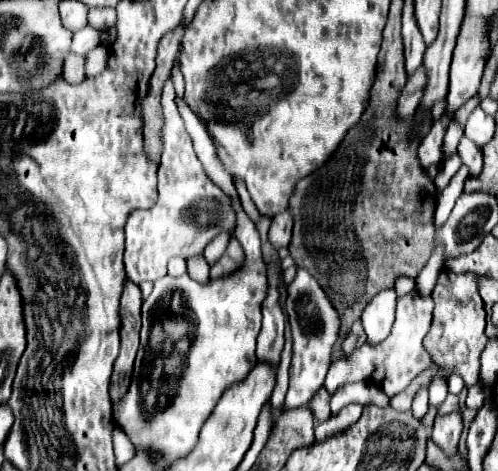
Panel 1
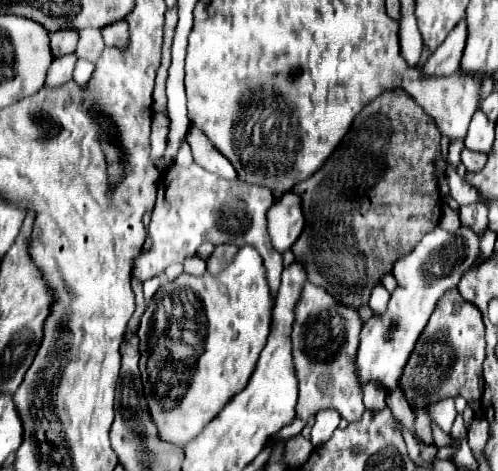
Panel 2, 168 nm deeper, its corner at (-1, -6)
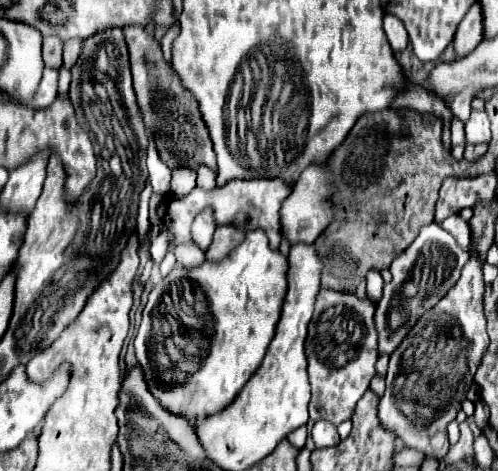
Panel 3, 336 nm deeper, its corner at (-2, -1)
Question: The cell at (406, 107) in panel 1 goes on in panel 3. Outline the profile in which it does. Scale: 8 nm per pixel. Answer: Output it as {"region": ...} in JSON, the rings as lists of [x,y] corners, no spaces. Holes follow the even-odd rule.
{"region":[[[476,2],[466,18],[460,22],[456,34],[454,34],[454,52],[456,56],[466,56],[470,54],[470,50],[474,50],[480,42],[482,42],[482,12],[480,12],[480,4]]]}

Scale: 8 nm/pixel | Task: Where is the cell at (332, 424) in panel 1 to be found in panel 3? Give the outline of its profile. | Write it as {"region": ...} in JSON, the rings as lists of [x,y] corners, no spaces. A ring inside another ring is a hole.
{"region":[[[336,290],[318,292],[314,316],[310,320],[308,336],[304,342],[308,358],[308,376],[312,386],[312,400],[308,408],[310,418],[314,422],[318,418],[324,418],[338,426],[340,422],[350,420],[356,402],[368,390],[370,380],[376,374],[374,364],[378,360],[378,334],[372,322],[374,308],[374,302],[370,302],[368,298],[360,300],[354,294]]]}

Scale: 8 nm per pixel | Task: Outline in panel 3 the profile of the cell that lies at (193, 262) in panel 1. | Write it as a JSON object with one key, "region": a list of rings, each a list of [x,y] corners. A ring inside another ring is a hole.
{"region":[[[180,244],[174,248],[174,254],[178,258],[178,262],[186,268],[192,268],[192,266],[198,266],[202,264],[206,258],[204,258],[204,252],[196,246],[196,244]]]}

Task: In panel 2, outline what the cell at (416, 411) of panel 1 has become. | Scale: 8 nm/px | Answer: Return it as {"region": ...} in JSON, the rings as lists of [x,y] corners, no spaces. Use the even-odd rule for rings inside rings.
{"region":[[[432,421],[431,428],[433,431],[434,442],[438,447],[452,446],[457,450],[460,449],[460,445],[455,444],[446,433],[443,433],[435,421]]]}

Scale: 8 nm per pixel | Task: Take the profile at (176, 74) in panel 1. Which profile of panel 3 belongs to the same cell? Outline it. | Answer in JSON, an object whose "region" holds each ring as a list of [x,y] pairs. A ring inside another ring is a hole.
{"region":[[[180,166],[172,172],[172,184],[170,184],[170,196],[182,198],[196,186],[196,170],[190,170],[188,166]]]}

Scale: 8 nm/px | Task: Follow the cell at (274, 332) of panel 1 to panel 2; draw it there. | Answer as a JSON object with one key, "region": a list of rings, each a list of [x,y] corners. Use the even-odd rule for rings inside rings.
{"region":[[[173,165],[159,179],[157,185],[157,203],[149,225],[153,249],[149,253],[141,253],[135,259],[133,277],[145,281],[149,277],[163,275],[165,267],[173,263],[183,263],[183,259],[195,255],[197,247],[205,241],[213,245],[221,245],[221,243],[233,243],[237,247],[251,245],[263,257],[267,269],[267,281],[275,297],[283,271],[283,261],[281,255],[273,249],[267,235],[265,213],[273,203],[275,198],[267,187],[249,185],[239,179],[227,181],[213,173],[207,173],[197,165],[191,165],[187,169]]]}

